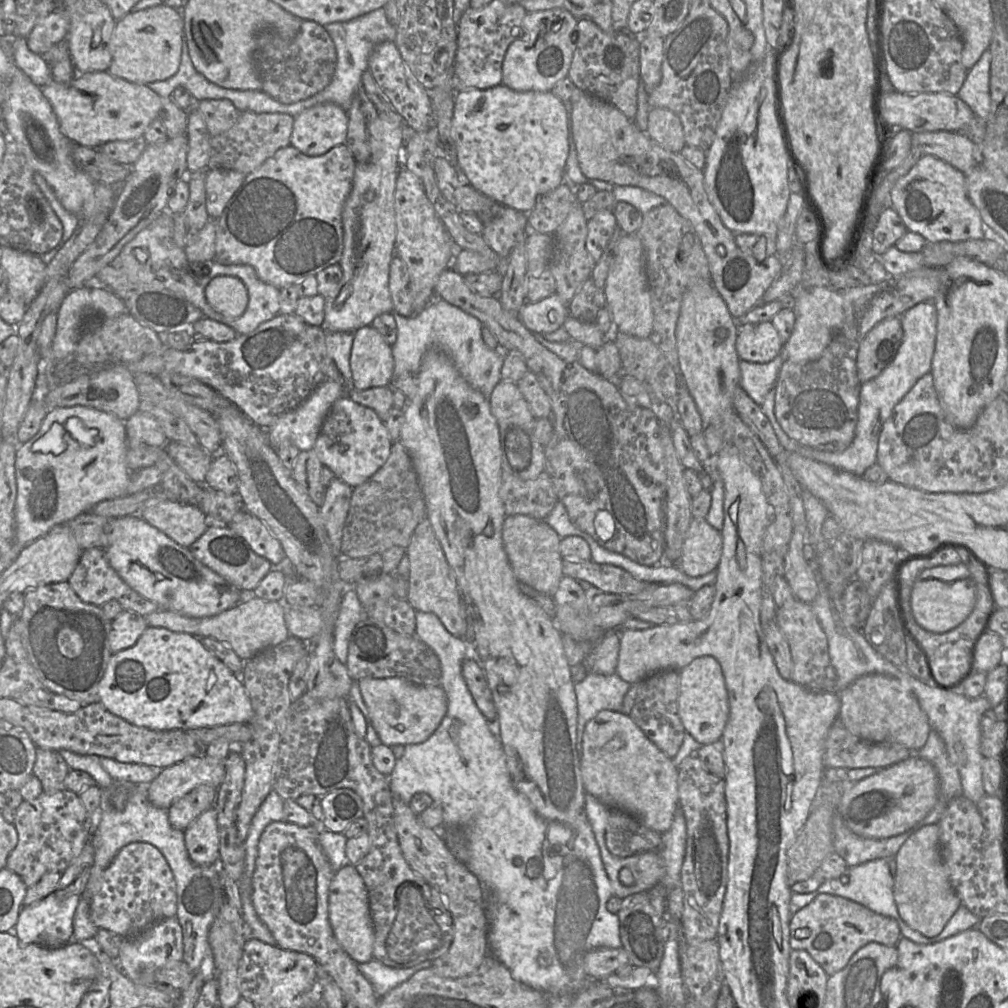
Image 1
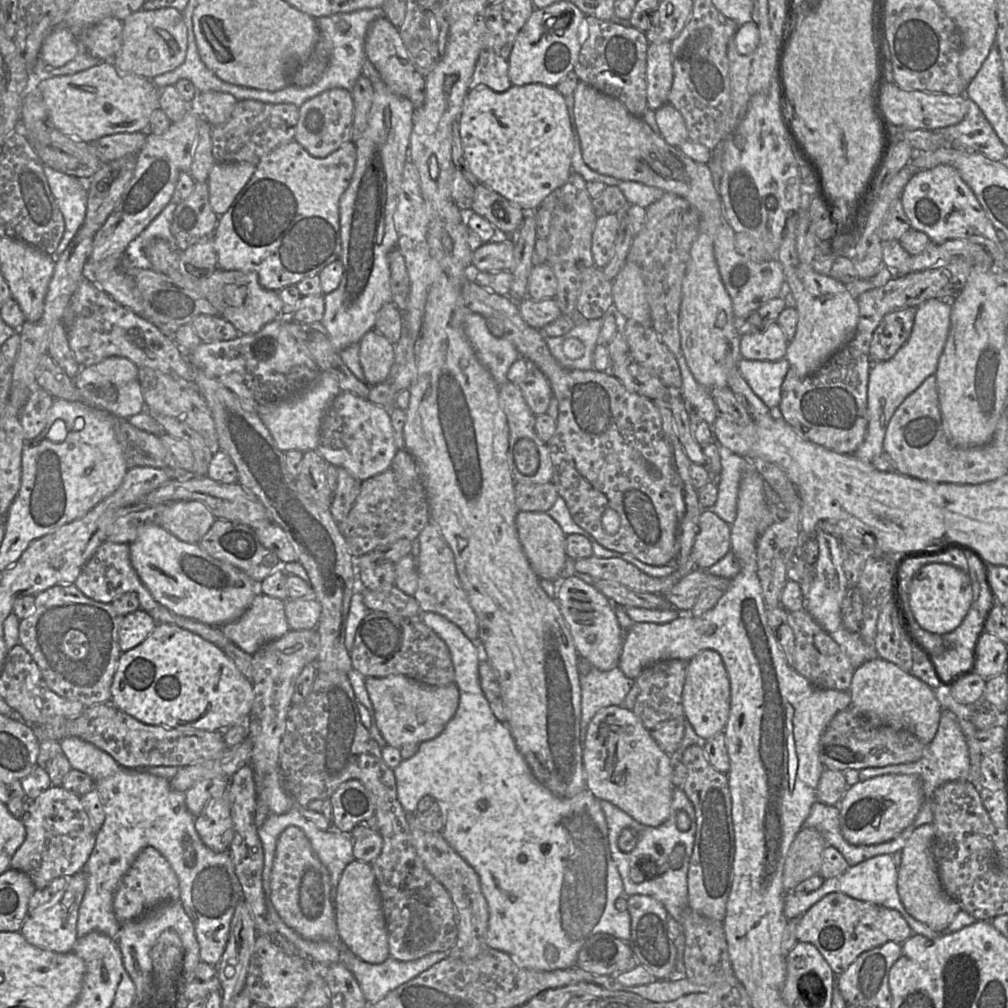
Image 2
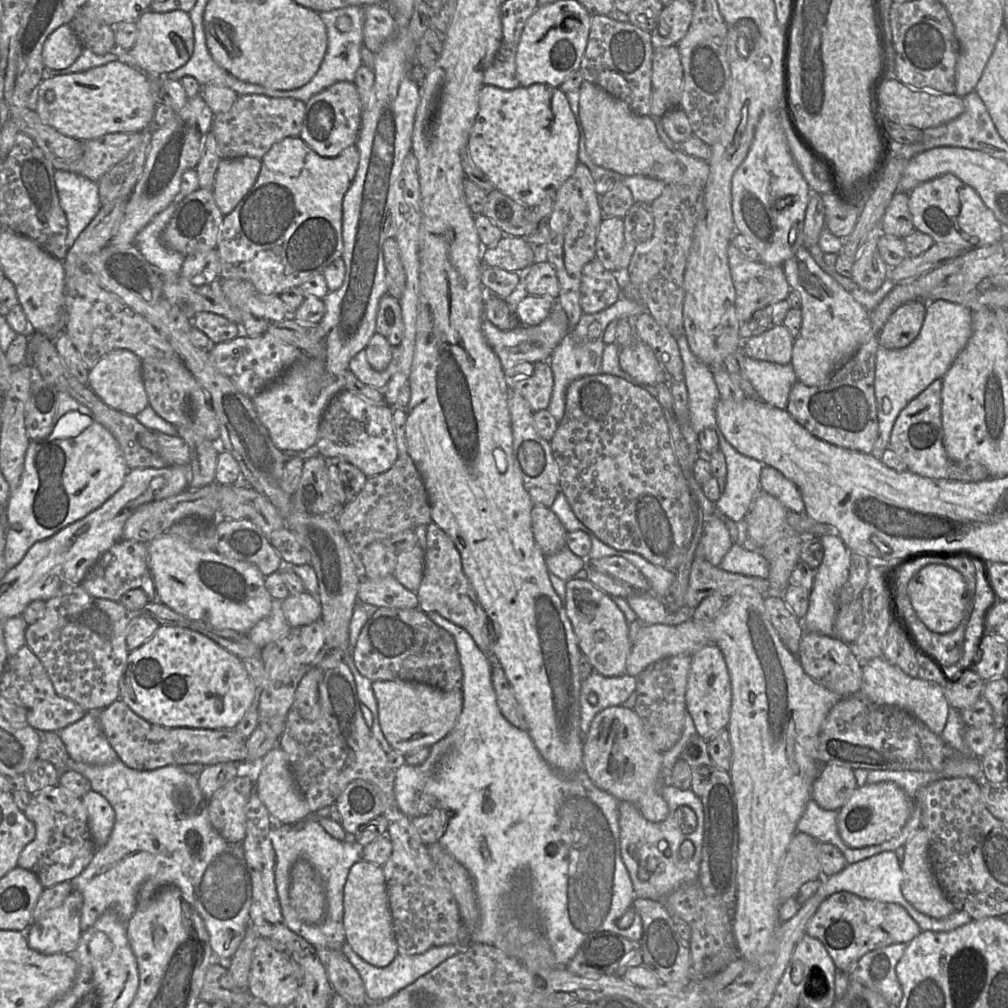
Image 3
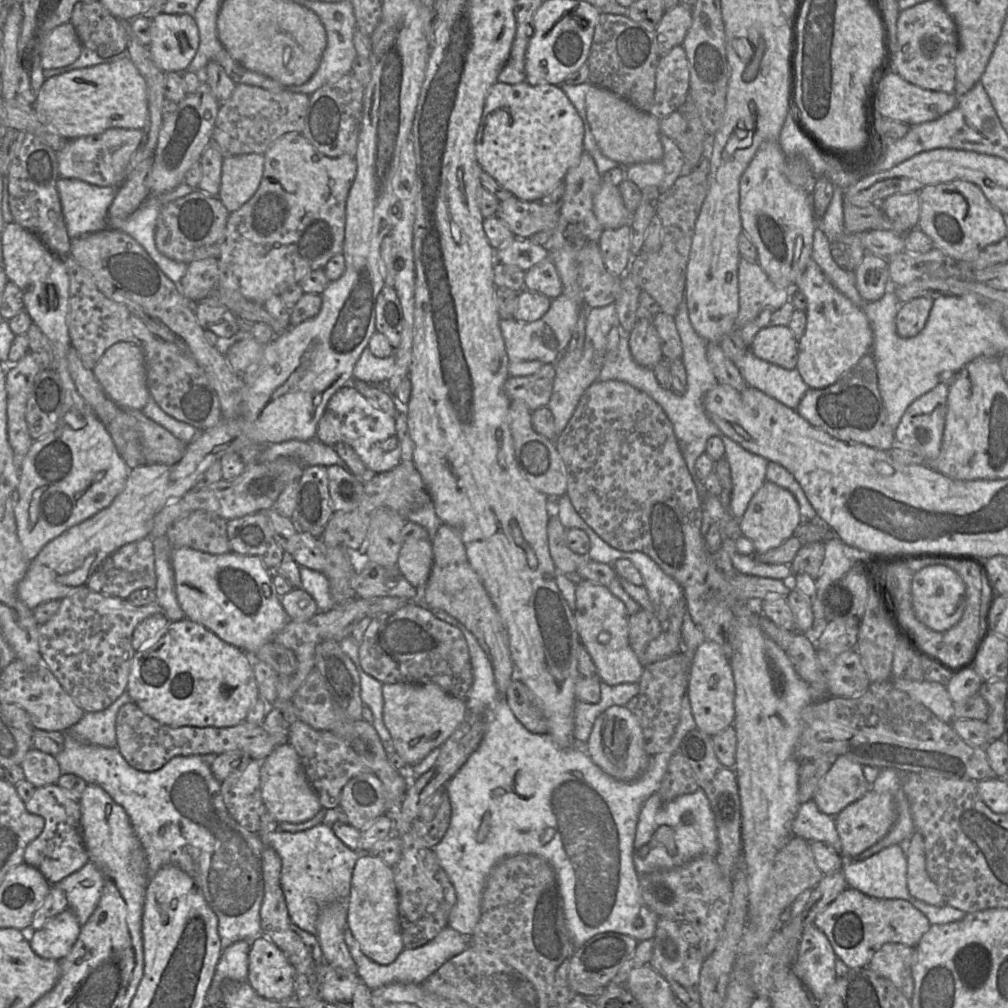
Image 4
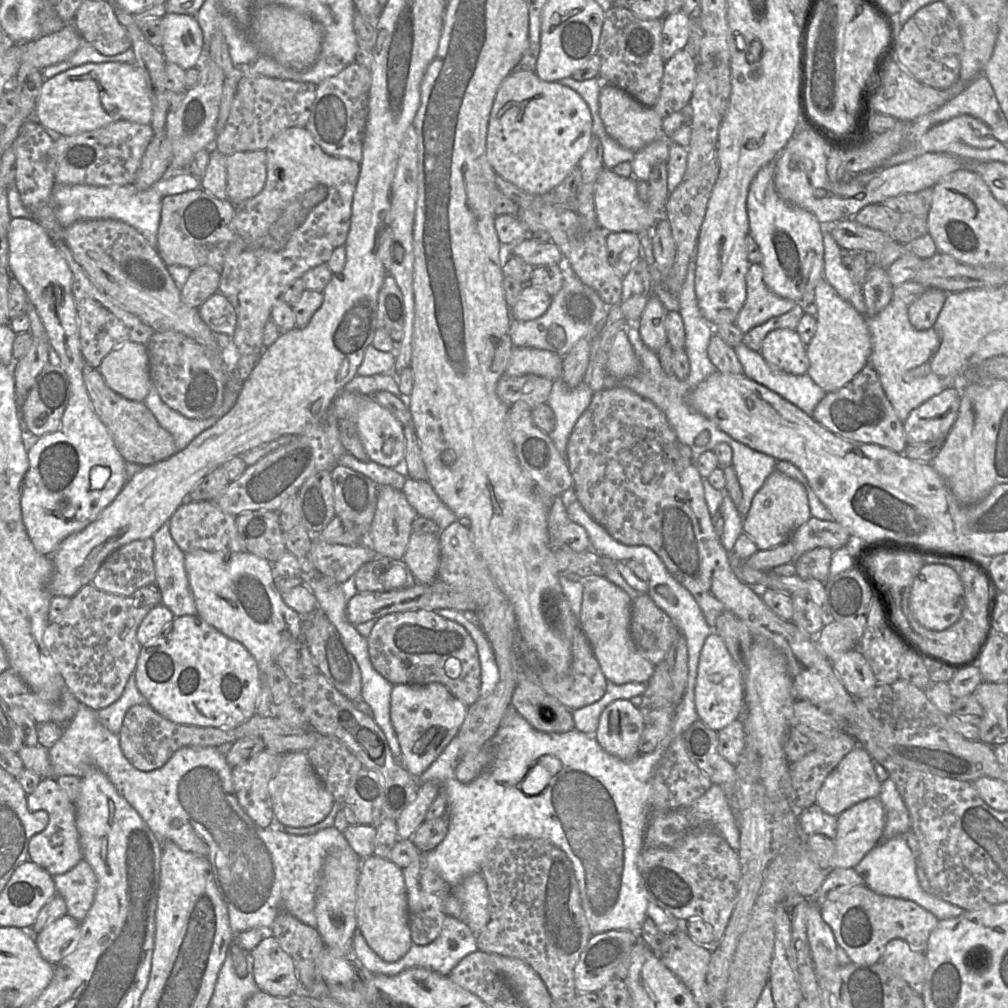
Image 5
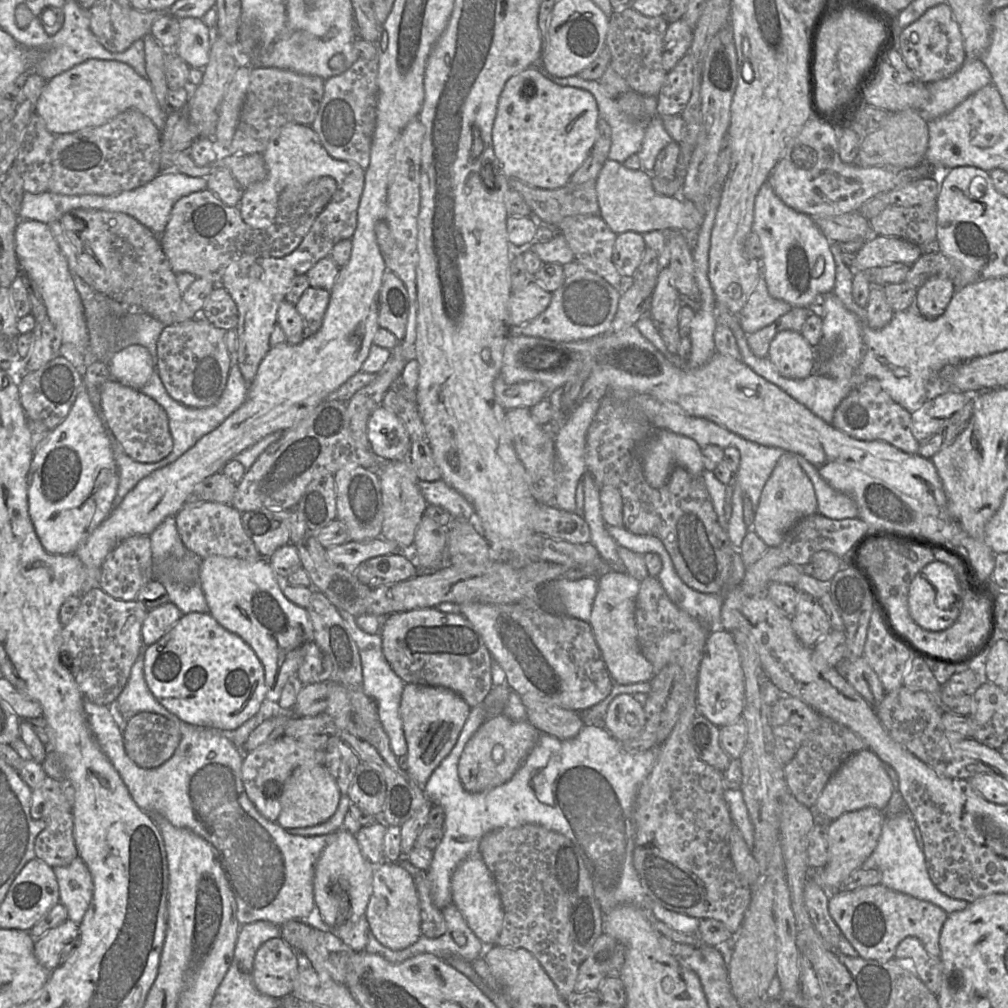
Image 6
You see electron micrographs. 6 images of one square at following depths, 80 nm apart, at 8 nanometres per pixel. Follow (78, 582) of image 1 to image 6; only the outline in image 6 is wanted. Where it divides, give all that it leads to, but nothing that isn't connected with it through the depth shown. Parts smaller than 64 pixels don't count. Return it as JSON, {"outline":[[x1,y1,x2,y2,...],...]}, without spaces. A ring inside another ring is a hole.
{"outline":[[133,536,118,544,100,567,99,588,112,597,135,600,140,589,154,579,154,563,148,536]]}

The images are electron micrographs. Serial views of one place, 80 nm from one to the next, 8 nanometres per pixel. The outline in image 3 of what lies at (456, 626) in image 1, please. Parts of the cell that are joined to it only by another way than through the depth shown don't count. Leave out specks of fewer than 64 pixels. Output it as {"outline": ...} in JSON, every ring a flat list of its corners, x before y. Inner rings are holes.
{"outline":[[435,523,427,525,426,548,424,553,424,572,416,592,419,608,426,612,437,612,447,620,465,629,476,645,490,659,490,623,478,601,473,587,463,572,461,556,451,538]]}

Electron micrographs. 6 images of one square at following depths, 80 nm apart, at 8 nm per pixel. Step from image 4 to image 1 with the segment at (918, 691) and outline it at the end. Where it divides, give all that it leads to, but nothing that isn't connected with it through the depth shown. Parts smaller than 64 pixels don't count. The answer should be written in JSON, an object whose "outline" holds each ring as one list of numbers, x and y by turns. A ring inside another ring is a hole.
{"outline":[[882,674,862,676,840,693,838,719,859,739,871,743,892,742,918,752,926,743,931,726,927,715,909,687,893,677]]}

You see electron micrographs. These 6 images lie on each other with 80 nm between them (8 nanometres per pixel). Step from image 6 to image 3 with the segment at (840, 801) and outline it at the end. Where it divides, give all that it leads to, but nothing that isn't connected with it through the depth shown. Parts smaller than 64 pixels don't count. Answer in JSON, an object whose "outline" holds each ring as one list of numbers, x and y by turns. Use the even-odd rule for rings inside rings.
{"outline":[[825,764,814,781,811,798,825,810,838,811,857,787,853,769]]}

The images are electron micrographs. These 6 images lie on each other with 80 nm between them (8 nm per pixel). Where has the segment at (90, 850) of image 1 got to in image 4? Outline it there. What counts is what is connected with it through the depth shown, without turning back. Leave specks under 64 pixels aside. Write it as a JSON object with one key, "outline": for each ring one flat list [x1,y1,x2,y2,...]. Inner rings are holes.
{"outline":[[67,908,36,930,30,940,32,950,40,957,60,961,68,955,81,931,75,914]]}

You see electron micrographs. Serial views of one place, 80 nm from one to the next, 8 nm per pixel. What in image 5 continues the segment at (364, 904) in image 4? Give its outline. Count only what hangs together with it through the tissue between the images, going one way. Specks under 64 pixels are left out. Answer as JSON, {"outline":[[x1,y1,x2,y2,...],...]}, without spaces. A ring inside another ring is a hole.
{"outline":[[372,855,362,860,356,889,357,926,368,946,385,962,401,958,411,947,403,869,390,859]]}

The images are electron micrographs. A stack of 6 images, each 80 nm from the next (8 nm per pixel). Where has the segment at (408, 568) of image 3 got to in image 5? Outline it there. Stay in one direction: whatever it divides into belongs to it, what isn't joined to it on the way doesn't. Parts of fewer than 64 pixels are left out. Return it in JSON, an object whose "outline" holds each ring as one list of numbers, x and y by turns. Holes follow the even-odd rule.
{"outline":[[411,534,402,560,410,569,415,583,434,582,437,579,440,564,439,534]]}

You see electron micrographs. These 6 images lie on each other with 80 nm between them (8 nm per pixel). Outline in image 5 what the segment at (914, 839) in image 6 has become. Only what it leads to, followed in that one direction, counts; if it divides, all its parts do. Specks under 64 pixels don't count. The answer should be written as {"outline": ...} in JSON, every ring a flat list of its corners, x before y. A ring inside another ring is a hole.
{"outline":[[898,835,885,843,877,844,854,867,864,877,865,885,877,894,910,900,931,912,938,920,946,920,963,915,966,910,944,901,935,894,924,891,916,873,917,857,909,848,905,835]]}

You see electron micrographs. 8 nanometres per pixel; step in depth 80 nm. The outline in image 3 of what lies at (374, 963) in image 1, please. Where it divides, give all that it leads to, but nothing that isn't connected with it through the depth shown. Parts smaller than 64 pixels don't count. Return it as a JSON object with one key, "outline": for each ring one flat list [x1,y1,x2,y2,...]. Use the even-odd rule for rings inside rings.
{"outline":[[461,935,460,941,456,944,431,947,424,953,416,955,397,954,393,961,385,967,376,967,369,964,356,954,346,941,343,944,342,952,359,973,365,987,368,1002,379,1002,396,994,399,990,405,988,419,977,430,972,449,957,468,948,471,944,473,944,472,941,469,944,467,939,464,939,463,935]]}

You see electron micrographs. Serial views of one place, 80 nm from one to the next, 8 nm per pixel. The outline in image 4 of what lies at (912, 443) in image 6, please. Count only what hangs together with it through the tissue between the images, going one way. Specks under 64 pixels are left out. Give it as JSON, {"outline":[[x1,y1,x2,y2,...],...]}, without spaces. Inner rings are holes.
{"outline":[[871,352,864,355,832,385,823,389,809,389,796,411,812,426,843,442,865,444,884,451,889,451,895,445,895,431,888,422,878,389,875,359]]}

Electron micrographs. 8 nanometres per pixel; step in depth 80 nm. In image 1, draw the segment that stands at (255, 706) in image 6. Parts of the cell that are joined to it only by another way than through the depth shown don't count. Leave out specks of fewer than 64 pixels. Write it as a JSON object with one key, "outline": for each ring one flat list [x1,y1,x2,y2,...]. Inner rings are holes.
{"outline":[[147,627,130,648,112,654,99,683,99,703,129,723,170,731,250,724,253,707,239,675,208,651,200,638]]}

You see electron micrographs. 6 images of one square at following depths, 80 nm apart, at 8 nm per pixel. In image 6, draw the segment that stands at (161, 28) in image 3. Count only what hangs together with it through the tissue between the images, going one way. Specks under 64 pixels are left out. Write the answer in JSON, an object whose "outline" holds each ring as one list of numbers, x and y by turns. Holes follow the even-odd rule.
{"outline":[[179,19,180,35,173,49,167,49,182,58,190,68,203,69,208,61,212,42,209,28,202,19]]}

